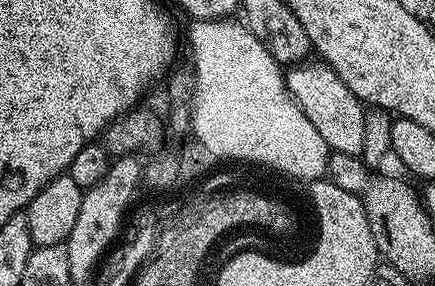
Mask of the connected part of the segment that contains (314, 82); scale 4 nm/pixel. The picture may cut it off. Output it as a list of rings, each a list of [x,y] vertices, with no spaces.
[[[309,60],[304,64],[294,65],[290,69],[293,71],[285,74],[285,86],[307,116],[307,120],[315,124],[319,136],[323,136],[330,151],[360,155],[365,148],[366,107],[360,98],[354,96],[351,88],[347,88],[343,80],[339,80],[339,76],[331,67],[317,62]]]

